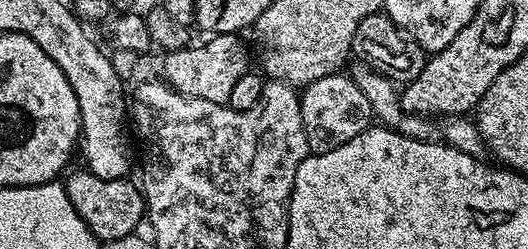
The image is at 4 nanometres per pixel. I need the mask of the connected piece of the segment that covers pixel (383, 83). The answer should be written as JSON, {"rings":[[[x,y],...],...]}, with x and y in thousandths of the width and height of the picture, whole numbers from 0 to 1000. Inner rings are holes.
{"rings":[[[678,261],[676,273],[665,293],[663,309],[682,365],[688,365],[691,394],[697,398],[701,442],[706,466],[722,498],[735,510],[754,510],[767,478],[761,526],[769,546],[788,554],[792,566],[839,574],[856,586],[864,602],[879,606],[881,618],[894,622],[896,631],[915,635],[920,614],[919,582],[913,550],[907,542],[903,506],[881,466],[869,462],[864,470],[835,470],[835,474],[801,474],[773,462],[765,470],[765,442],[759,422],[759,386],[748,329],[739,325],[731,309],[705,285],[701,273]],[[890,482],[890,490],[886,486]]]}

